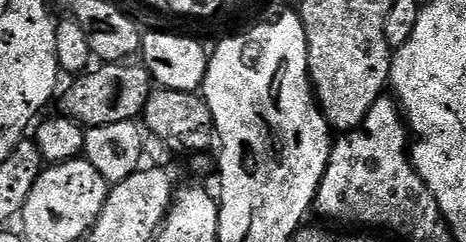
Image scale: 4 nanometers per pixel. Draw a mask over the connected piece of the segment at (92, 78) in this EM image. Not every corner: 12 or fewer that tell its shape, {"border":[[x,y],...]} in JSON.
{"border":[[103,63],[63,91],[86,128],[137,121],[152,91],[145,67]]}

